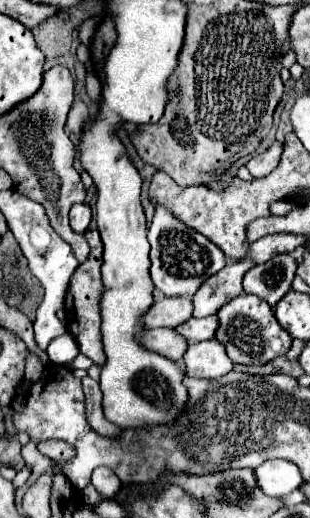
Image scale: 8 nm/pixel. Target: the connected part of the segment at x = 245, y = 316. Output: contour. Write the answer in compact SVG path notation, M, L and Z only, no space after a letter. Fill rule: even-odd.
M242 293L240 297L226 303L216 315L218 315L220 325L218 325L214 339L226 347L228 357L234 363L266 365L268 361L272 361L280 355L286 355L286 351L292 345L290 333L286 329L282 329L280 323L276 323L276 315L272 311L272 307L264 301L260 301L260 297L256 297L256 295Z

